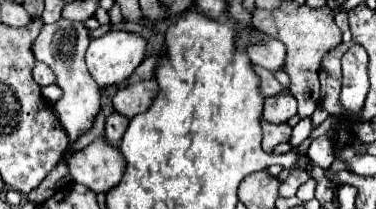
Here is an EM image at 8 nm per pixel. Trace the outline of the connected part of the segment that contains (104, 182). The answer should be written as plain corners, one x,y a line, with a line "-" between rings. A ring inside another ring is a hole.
98,137
84,149
76,151
68,159
68,167
76,183
82,183
96,193
106,193
120,183
126,171
126,159
118,147
104,141
104,137

